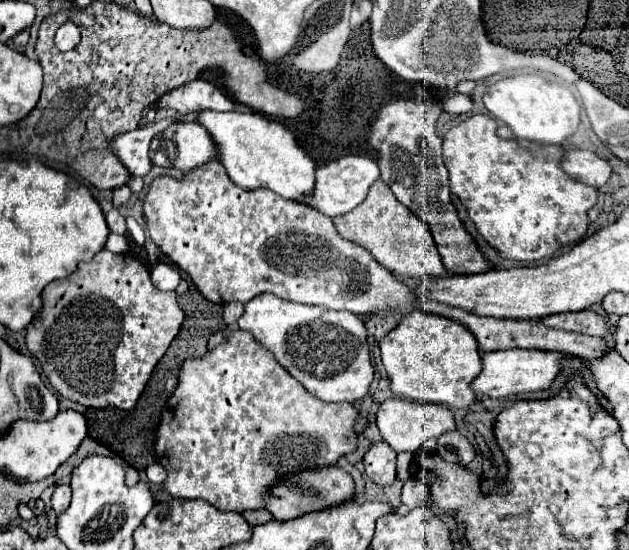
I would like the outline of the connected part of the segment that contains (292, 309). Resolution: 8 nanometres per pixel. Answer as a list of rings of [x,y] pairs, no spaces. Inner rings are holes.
[[[271,293],[253,297],[245,305],[239,329],[249,331],[259,345],[269,349],[275,361],[287,369],[315,397],[327,403],[359,401],[373,381],[373,365],[365,323],[349,311],[331,311],[279,299]]]

